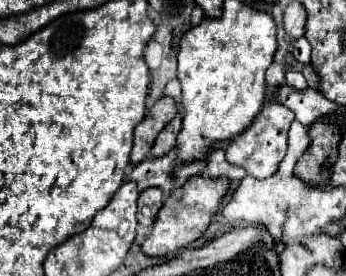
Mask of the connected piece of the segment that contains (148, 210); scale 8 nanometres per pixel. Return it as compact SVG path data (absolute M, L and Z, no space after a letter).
M147 188L139 194L139 210L137 220L141 226L151 226L157 218L157 212L163 206L163 192L159 188Z

